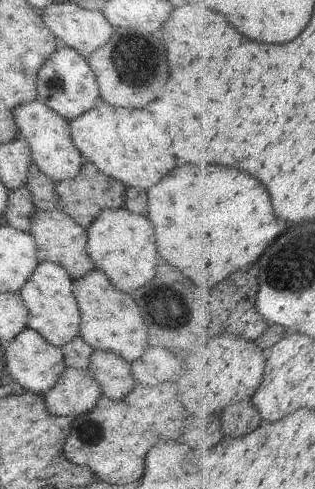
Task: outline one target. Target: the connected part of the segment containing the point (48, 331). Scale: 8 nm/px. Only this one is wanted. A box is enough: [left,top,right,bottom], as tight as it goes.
[19,262,80,348]

